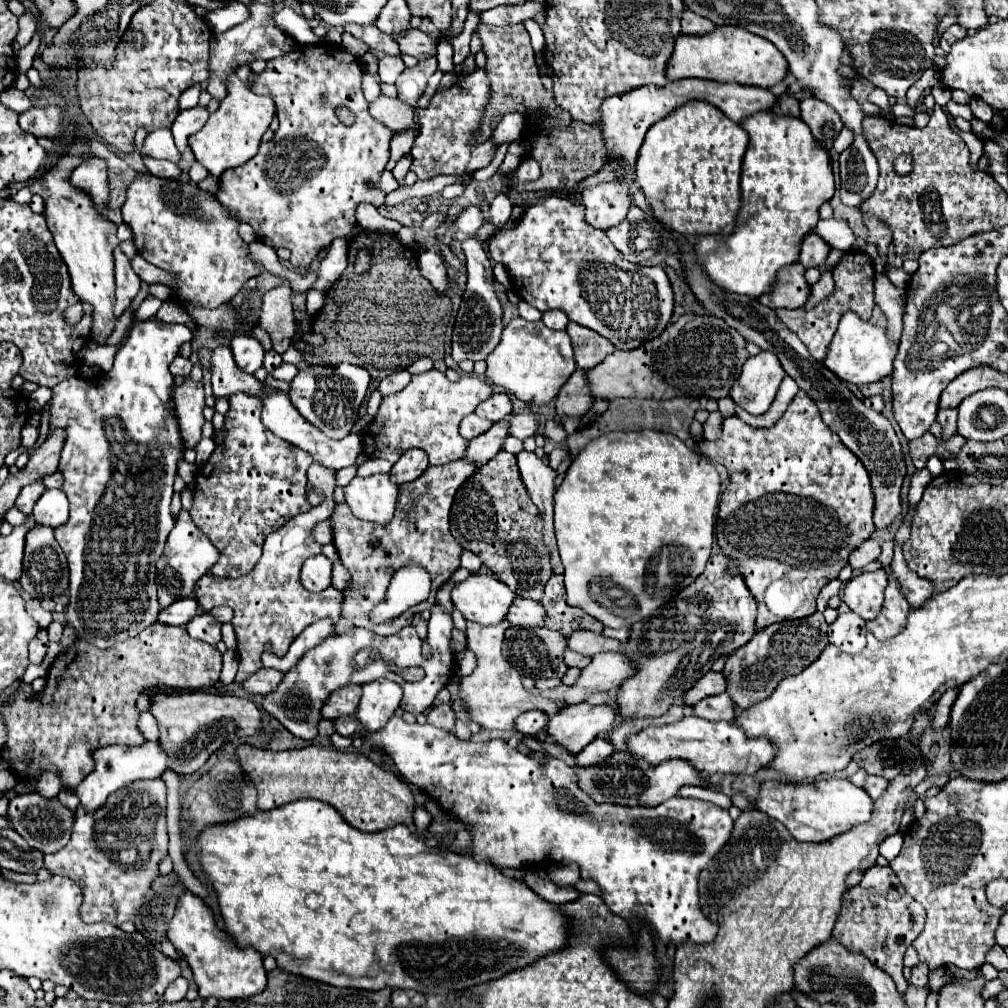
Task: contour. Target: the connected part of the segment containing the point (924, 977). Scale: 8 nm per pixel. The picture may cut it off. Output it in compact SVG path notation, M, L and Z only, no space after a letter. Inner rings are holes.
M918 964L912 968L912 984L914 986L926 986L928 984L928 966L926 964Z

